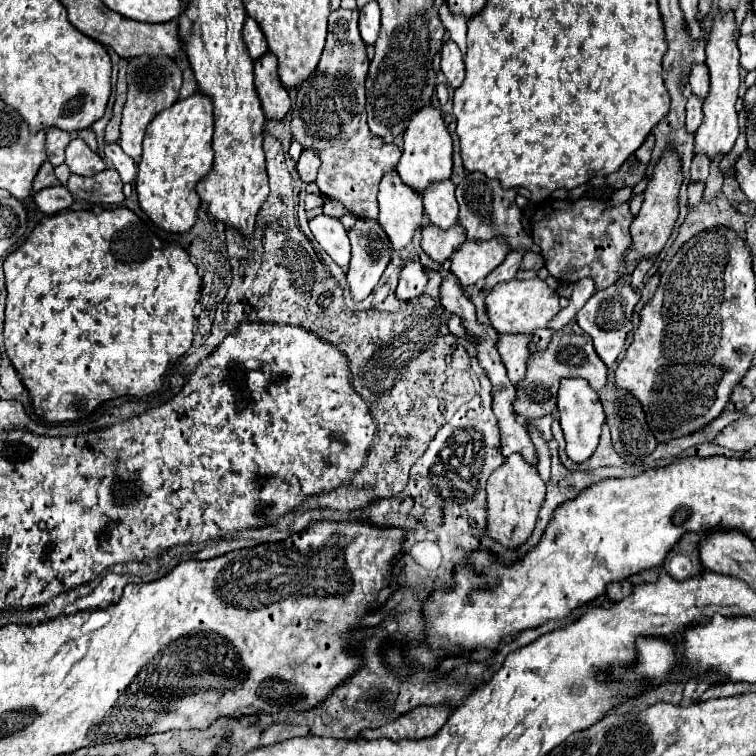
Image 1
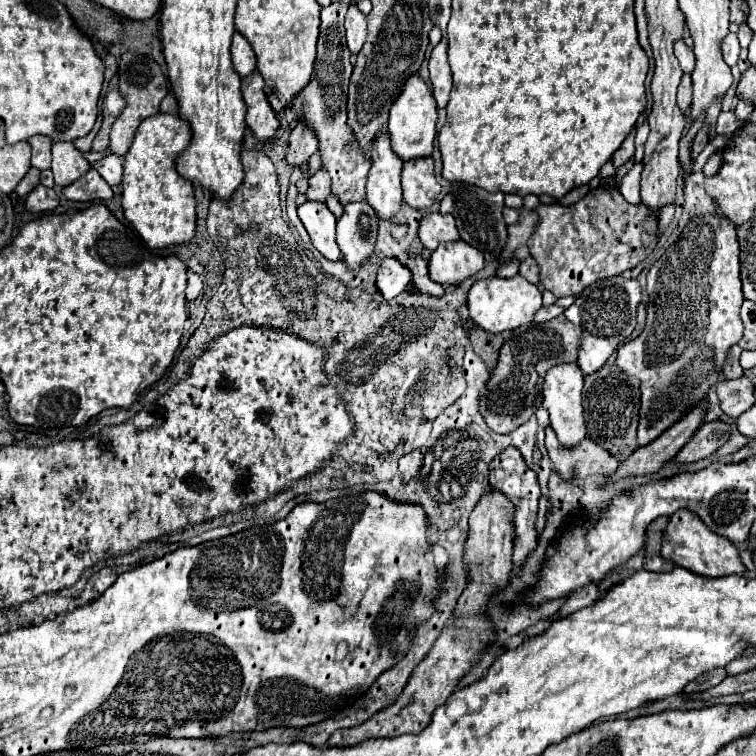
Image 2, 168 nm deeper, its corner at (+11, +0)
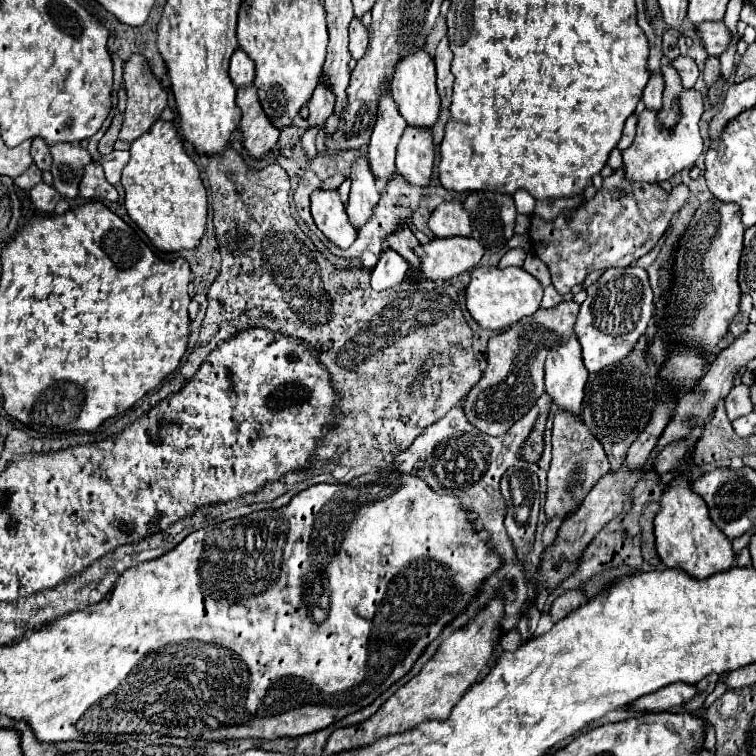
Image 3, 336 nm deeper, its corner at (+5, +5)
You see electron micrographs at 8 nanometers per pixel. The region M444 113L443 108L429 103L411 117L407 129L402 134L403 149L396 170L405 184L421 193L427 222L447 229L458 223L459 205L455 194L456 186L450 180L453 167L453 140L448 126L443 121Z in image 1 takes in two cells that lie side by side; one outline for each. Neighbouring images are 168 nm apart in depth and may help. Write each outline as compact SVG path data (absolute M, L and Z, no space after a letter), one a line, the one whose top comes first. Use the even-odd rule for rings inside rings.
M431 103L419 109L409 121L403 132L403 149L401 159L396 166L397 173L405 184L423 193L433 182L450 179L453 167L453 140L448 126L443 121L443 108L435 107Z
M450 179L433 182L421 193L425 218L430 224L447 229L458 223L456 186Z

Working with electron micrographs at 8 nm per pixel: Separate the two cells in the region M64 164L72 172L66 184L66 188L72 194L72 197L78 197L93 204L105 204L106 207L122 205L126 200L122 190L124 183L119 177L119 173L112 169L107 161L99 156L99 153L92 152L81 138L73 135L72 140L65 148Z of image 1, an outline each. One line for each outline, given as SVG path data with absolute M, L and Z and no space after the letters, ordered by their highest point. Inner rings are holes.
M74 135L65 148L64 164L73 174L85 177L102 172L108 165L107 161L99 156L99 153L92 152L86 142Z
M107 165L102 172L90 177L77 176L77 174L71 173L66 188L72 197L111 207L122 205L126 200L126 197L123 196L123 184L119 173Z

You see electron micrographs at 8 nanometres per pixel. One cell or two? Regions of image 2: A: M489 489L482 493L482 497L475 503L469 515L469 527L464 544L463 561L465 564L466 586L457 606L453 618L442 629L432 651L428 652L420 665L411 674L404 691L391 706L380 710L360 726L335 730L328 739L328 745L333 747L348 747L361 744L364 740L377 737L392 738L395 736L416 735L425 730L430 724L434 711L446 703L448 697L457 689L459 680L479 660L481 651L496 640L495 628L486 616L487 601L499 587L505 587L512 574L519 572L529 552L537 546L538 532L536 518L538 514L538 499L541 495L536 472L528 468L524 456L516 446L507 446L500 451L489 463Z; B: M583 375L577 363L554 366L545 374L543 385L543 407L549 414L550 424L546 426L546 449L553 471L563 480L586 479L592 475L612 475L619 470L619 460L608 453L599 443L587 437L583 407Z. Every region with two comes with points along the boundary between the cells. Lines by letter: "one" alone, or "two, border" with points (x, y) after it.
A: two, border (489, 487), (497, 488), (511, 502), (514, 508), (513, 573)
B: two, border (549, 424), (555, 433), (556, 439), (564, 447), (571, 447), (587, 437)

